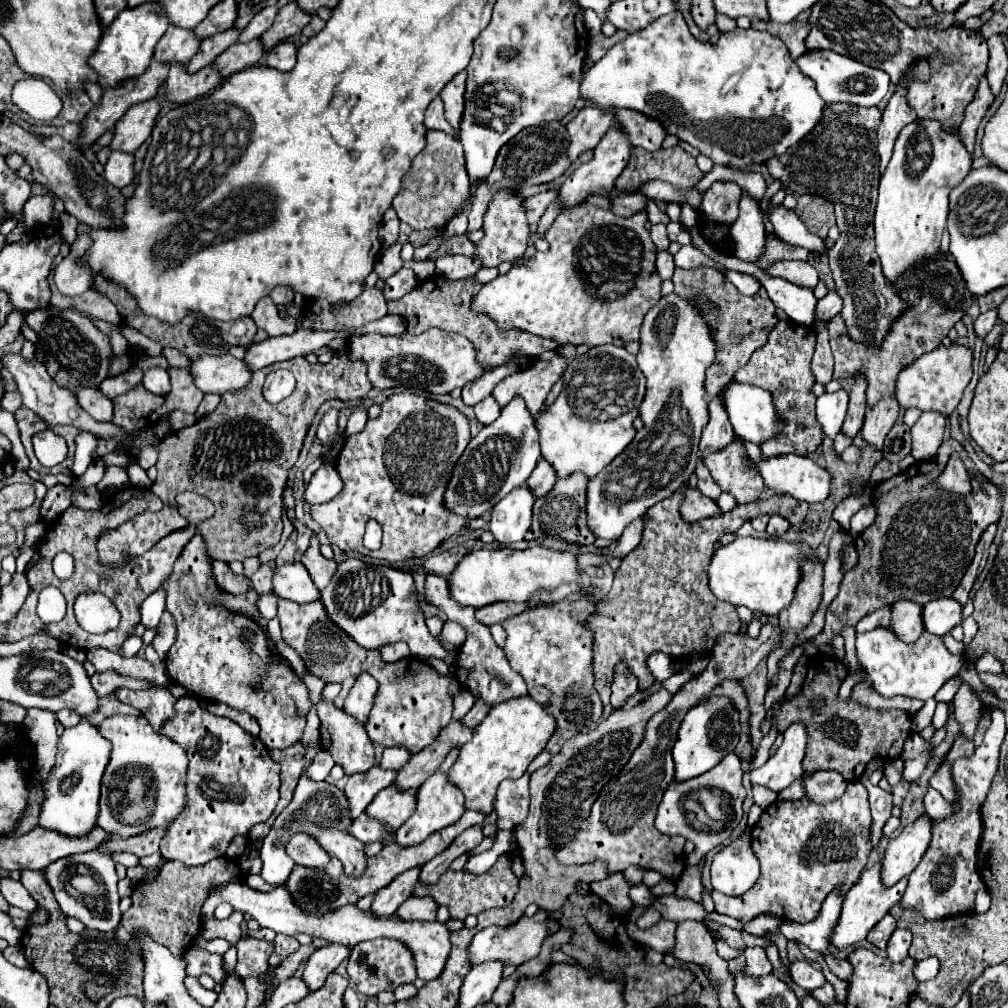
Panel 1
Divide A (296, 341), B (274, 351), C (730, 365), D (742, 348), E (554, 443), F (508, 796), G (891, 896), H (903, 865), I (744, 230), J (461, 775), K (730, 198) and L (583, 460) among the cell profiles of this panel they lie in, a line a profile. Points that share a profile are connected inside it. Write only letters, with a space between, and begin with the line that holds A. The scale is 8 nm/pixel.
A B
C D
E L
F
G
H
I
J
K

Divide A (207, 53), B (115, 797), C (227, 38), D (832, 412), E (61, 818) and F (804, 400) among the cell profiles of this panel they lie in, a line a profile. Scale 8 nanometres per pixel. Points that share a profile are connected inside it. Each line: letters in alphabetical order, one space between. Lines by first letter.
A C
B
D
E
F

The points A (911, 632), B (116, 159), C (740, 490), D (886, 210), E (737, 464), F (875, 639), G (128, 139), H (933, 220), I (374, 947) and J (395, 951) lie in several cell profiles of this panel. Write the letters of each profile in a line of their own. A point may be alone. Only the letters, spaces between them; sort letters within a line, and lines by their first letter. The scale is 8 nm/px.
A
B
C E
D H
F
G
I J

